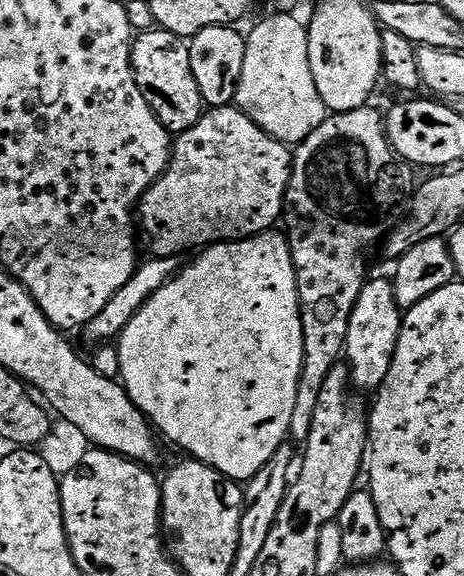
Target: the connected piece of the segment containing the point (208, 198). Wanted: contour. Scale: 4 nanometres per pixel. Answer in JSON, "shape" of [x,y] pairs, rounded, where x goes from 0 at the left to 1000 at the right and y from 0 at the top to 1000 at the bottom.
{"shape":[[[506,182],[450,189],[427,215],[377,234],[371,271],[353,304],[302,342],[297,385],[308,405],[313,399],[328,411],[319,420],[325,446],[379,448],[394,434],[420,436],[470,420],[511,420],[517,413],[580,405],[593,394],[586,391],[606,384],[612,368],[629,269],[631,262],[614,248],[584,240]]]}

